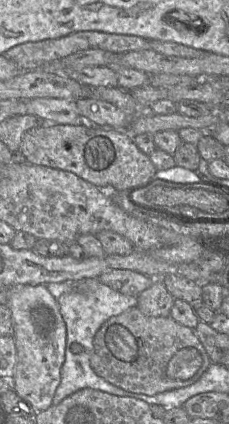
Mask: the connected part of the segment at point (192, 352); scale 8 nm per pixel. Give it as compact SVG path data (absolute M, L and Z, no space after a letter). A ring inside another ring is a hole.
M135 306L109 318L99 328L93 340L90 364L98 376L115 386L129 392L155 395L193 384L208 369L211 361L194 329L181 325L170 316L147 316Z

